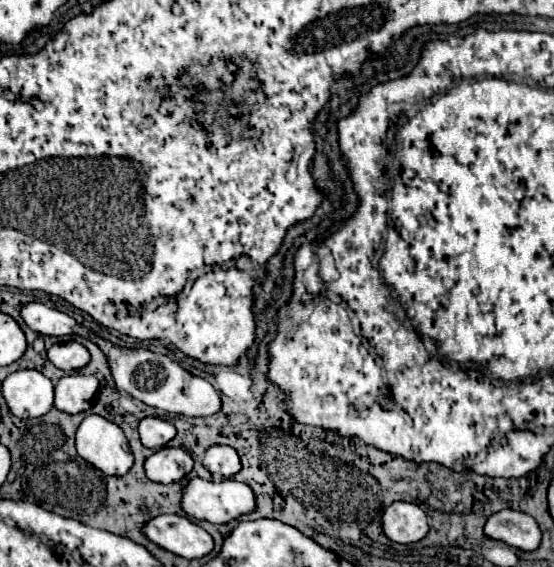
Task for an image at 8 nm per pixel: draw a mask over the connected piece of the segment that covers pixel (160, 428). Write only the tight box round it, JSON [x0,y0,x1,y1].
[139,417,175,449]

